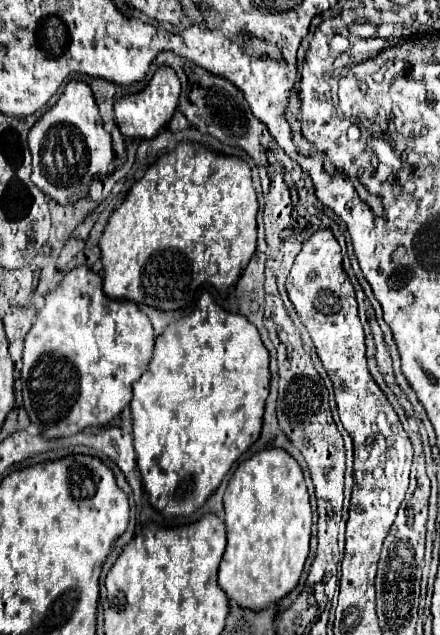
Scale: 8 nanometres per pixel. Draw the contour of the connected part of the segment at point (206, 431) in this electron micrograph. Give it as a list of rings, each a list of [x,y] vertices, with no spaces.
[[[204,292],[200,296],[200,302],[192,314],[188,314],[180,320],[174,320],[172,324],[168,324],[168,328],[160,336],[156,336],[154,356],[152,356],[148,368],[144,370],[144,374],[140,376],[140,380],[134,382],[134,398],[130,402],[130,410],[132,410],[132,424],[134,424],[132,436],[134,436],[134,448],[136,448],[136,462],[138,462],[138,470],[142,474],[142,484],[144,484],[144,490],[148,494],[148,502],[156,510],[160,510],[166,518],[186,516],[186,514],[192,514],[196,508],[200,508],[206,502],[206,498],[216,492],[222,478],[228,474],[228,470],[240,458],[240,454],[244,450],[248,450],[248,446],[252,442],[258,440],[258,434],[262,428],[264,402],[266,402],[268,392],[270,392],[270,368],[268,366],[270,366],[270,356],[260,340],[258,328],[246,316],[232,314],[232,312],[224,310],[222,306],[218,306],[208,292]]]

